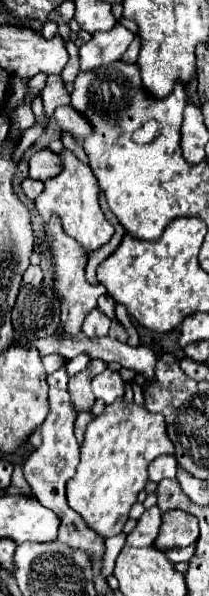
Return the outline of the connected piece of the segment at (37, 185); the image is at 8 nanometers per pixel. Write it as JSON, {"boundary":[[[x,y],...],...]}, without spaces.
{"boundary":[[[29,177],[21,183],[21,187],[23,187],[23,193],[27,195],[27,199],[31,199],[31,201],[43,191],[43,183],[35,181],[35,179],[29,179]]]}

